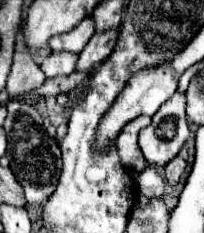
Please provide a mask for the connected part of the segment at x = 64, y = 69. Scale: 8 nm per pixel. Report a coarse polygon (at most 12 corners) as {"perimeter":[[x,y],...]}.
{"perimeter":[[69,52],[51,56],[41,64],[47,78],[69,76],[77,56]]}

